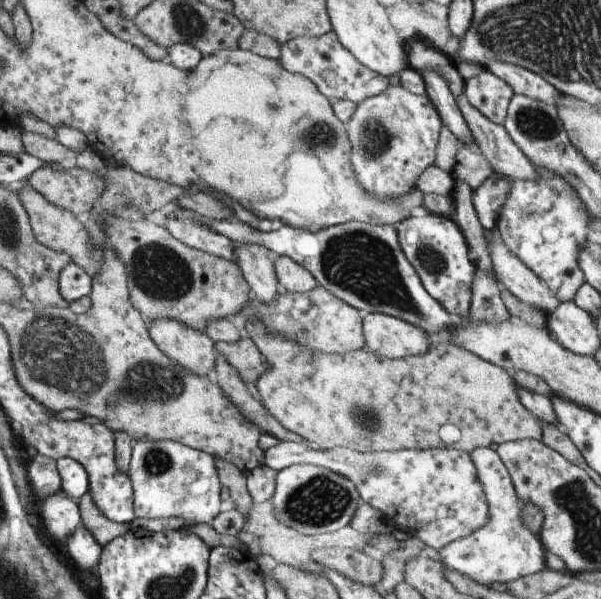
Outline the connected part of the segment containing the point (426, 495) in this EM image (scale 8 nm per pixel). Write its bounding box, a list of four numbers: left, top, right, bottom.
[264,440,488,551]

